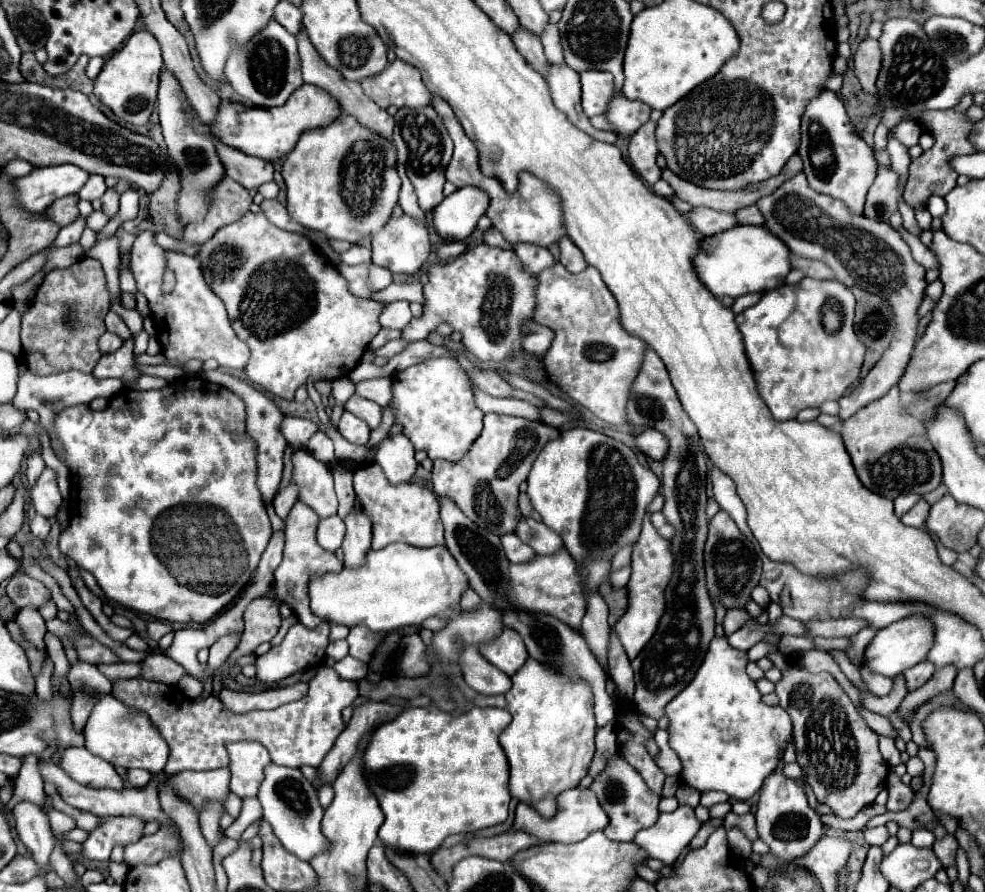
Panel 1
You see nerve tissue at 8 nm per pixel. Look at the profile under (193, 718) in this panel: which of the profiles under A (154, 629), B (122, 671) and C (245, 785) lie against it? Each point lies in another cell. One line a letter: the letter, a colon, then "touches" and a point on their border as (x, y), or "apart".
A: apart
B: touches (127, 678)
C: touches (246, 739)

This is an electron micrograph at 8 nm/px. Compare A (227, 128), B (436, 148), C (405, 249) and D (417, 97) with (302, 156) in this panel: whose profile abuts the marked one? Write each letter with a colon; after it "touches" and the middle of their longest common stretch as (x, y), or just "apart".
A: touches (310, 130)
B: touches (396, 151)
C: touches (380, 229)
D: apart

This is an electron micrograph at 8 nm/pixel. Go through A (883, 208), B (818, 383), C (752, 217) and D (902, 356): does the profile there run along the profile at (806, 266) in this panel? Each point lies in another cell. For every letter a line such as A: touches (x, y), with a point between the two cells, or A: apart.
A: apart
B: touches (819, 279)
C: apart
D: touches (818, 260)

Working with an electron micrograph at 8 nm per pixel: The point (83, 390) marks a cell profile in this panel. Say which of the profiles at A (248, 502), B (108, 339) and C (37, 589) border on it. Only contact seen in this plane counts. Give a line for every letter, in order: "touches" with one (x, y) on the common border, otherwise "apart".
A: touches (55, 430)
B: apart
C: apart

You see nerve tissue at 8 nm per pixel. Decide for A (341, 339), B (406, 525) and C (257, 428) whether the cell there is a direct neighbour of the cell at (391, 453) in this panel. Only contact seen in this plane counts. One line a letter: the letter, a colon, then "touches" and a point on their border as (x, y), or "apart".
A: apart
B: touches (386, 476)
C: apart

